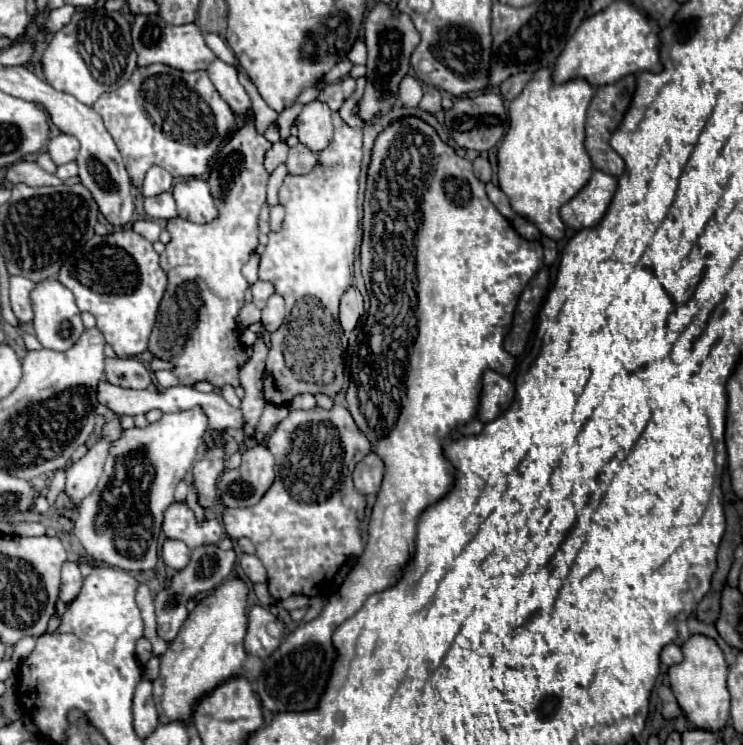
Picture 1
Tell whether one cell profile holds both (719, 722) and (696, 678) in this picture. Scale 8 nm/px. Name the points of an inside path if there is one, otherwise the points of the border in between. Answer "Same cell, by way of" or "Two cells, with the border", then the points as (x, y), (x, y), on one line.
Same cell, by way of (717, 722)

